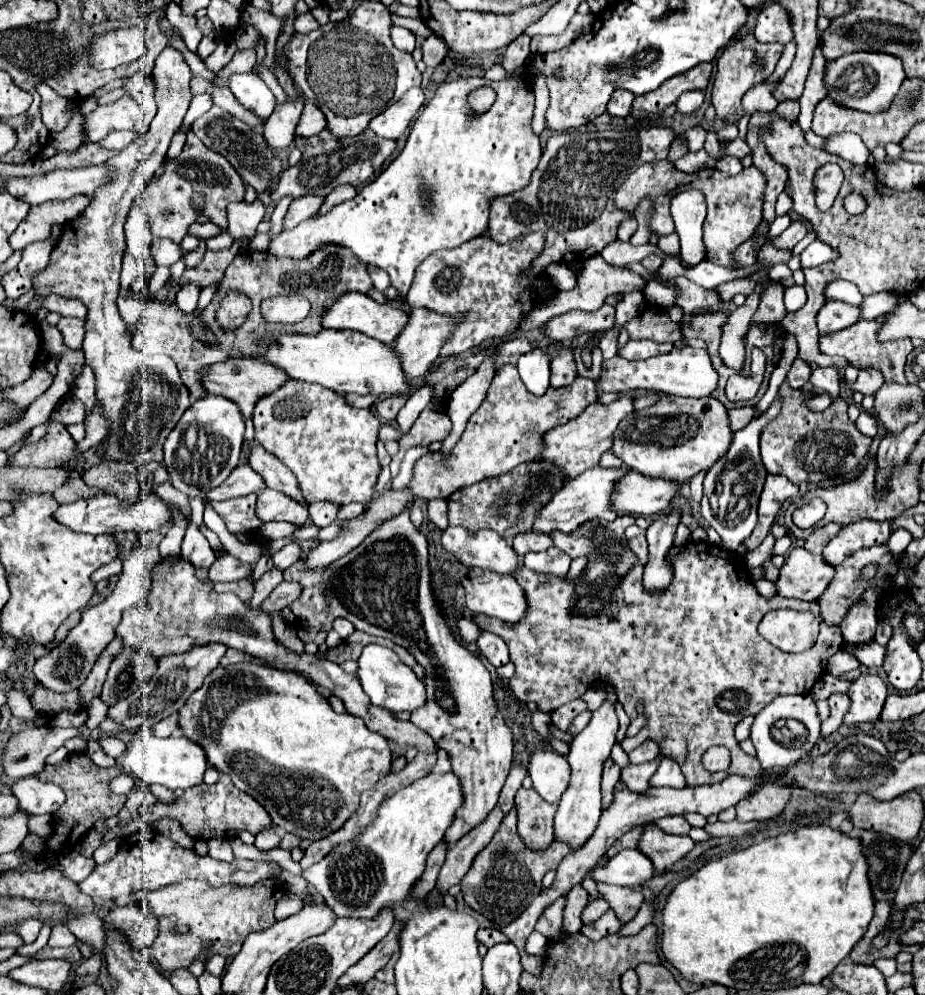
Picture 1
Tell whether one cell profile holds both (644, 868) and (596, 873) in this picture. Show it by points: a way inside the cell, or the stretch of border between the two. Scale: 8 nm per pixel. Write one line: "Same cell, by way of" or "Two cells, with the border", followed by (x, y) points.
Same cell, by way of (617, 871)

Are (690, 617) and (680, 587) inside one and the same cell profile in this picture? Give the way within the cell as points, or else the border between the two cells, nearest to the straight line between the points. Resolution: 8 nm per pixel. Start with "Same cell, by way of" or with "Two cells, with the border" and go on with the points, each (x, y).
Same cell, by way of (696, 612), (690, 602)

